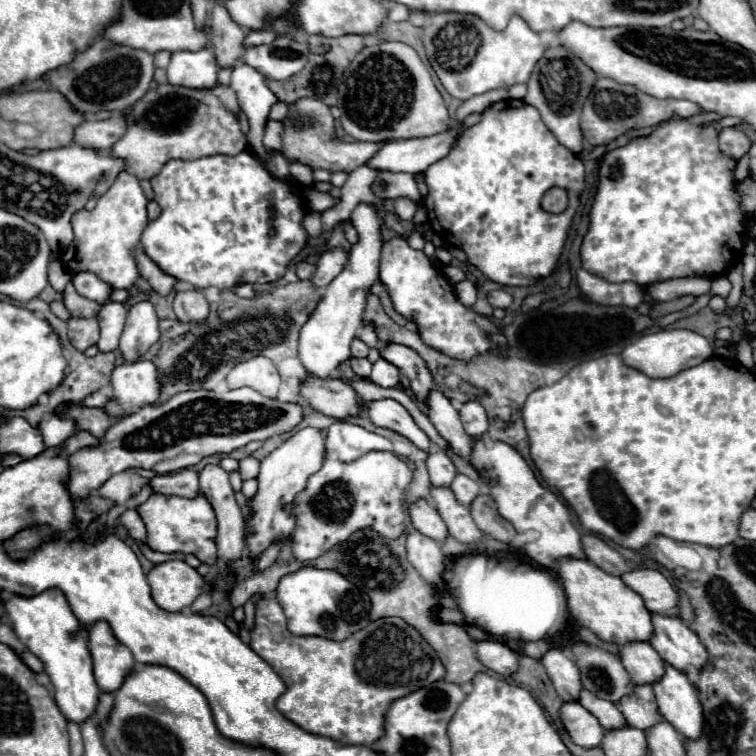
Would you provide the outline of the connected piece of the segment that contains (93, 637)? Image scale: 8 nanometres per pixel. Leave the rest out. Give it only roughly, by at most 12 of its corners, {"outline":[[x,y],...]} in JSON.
{"outline":[[98,621],[88,631],[94,677],[114,693],[134,671],[132,653]]}

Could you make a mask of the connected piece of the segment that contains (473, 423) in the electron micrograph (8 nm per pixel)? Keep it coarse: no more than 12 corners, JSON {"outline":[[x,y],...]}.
{"outline":[[478,401],[460,409],[464,431],[480,437],[488,429],[488,415]]}

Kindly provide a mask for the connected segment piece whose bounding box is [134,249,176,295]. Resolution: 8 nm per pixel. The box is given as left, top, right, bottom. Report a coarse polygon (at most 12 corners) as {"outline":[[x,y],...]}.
{"outline":[[136,249],[140,275],[166,295],[176,279],[166,275],[142,249]]}

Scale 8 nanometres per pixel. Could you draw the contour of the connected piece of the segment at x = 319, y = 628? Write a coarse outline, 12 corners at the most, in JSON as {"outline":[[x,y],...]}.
{"outline":[[332,569],[284,575],[276,601],[294,635],[344,641],[370,599]]}

